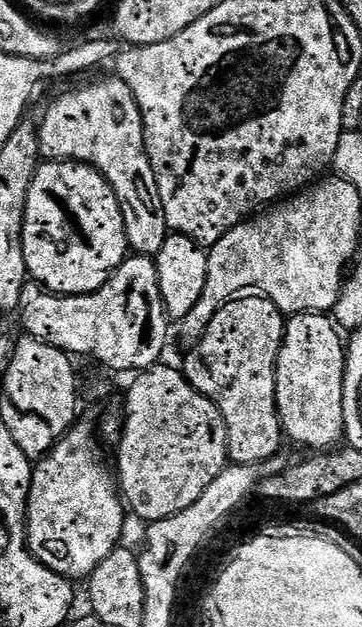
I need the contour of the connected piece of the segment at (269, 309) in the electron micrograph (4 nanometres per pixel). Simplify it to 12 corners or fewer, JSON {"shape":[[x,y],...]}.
{"shape":[[239,296],[181,363],[237,465],[278,455],[285,315]]}

